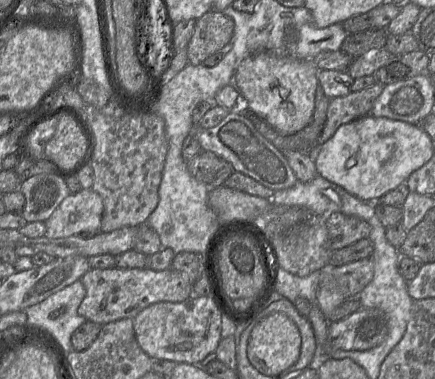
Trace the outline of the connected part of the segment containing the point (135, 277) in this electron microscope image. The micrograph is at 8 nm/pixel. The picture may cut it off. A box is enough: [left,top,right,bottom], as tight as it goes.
[78,267,193,325]

